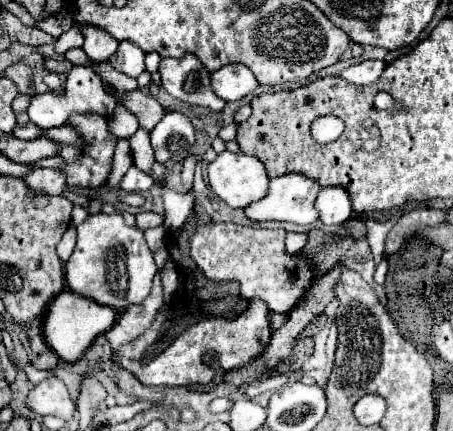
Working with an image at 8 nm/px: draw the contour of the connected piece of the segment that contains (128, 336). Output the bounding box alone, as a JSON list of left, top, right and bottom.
[105,270,163,350]

